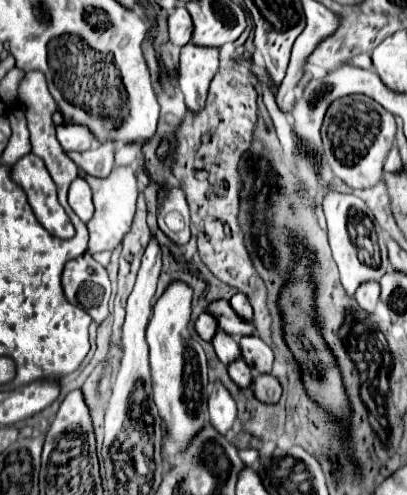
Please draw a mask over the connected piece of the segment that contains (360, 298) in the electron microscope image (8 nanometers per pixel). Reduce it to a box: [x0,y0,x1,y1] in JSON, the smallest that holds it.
[355,282,379,314]

